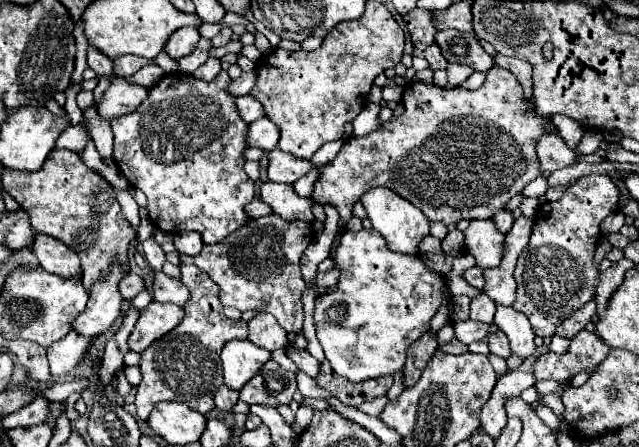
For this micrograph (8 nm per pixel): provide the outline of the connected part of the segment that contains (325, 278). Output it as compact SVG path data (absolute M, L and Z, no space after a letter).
M335 267L333 271L327 271L327 273L317 273L317 297L325 295L329 287L337 285L337 279L339 279L337 271L339 271L339 269Z

